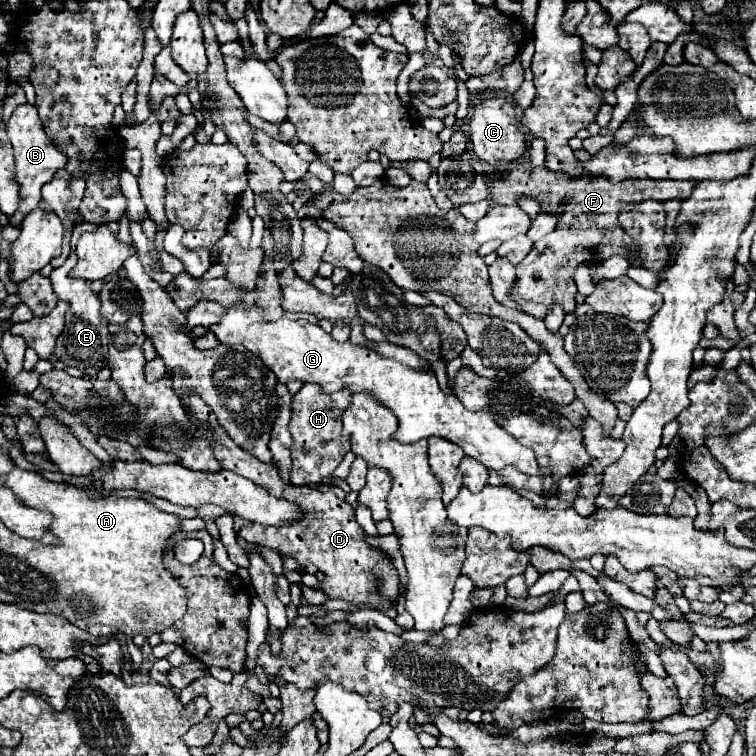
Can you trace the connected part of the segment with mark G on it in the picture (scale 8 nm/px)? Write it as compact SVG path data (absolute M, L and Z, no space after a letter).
M241 305L227 309L211 331L217 335L219 343L243 345L247 351L259 355L265 367L277 375L279 383L297 379L303 383L317 383L325 393L349 389L351 393L373 395L381 405L389 407L393 415L397 415L397 439L401 443L415 443L419 439L429 439L429 435L441 437L457 443L467 457L483 463L491 471L503 471L507 465L513 465L525 475L549 477L545 475L545 469L537 465L529 447L523 447L513 435L505 433L487 411L467 411L455 395L445 395L432 373L413 371L395 359L379 357L363 345L353 345L349 341L339 343L319 325L305 319L295 321L281 317L275 323L267 323L263 321L263 309L257 305L251 309Z

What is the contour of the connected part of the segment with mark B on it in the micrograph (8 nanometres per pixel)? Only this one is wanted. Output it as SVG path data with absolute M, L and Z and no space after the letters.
M23 103L19 107L15 107L11 119L7 121L7 135L11 139L11 145L13 145L13 153L15 153L15 167L17 167L17 173L15 173L15 179L19 183L19 195L21 195L21 215L13 215L9 217L11 225L19 227L23 217L27 213L31 213L33 209L37 209L39 201L41 201L41 187L45 183L49 183L55 175L57 169L65 167L67 163L67 155L63 151L57 149L55 141L49 139L43 131L43 125L41 125L41 119L37 115L37 107L35 105L29 105L29 103Z

